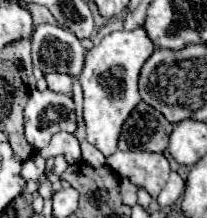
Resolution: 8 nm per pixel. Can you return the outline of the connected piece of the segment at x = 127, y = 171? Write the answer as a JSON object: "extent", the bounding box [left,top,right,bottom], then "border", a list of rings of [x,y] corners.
{"extent":[107,150,169,198],"border":[[[117,150],[107,158],[107,164],[117,174],[129,178],[137,188],[145,188],[153,198],[159,196],[169,178],[169,162],[163,154]]]}

